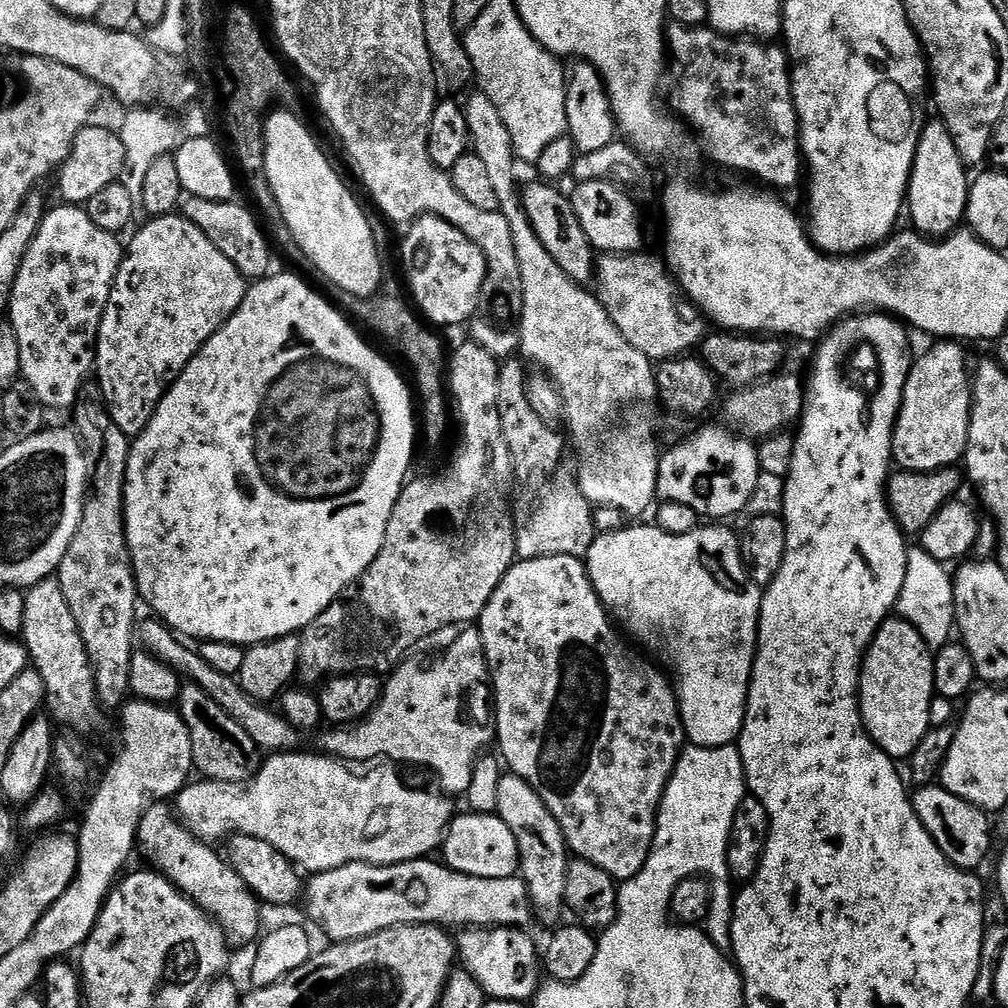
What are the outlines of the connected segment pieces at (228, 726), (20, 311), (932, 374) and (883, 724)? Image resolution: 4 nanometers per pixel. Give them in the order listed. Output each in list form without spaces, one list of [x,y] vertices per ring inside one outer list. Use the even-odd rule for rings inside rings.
[[[188,682],[181,687],[178,711],[190,736],[193,769],[200,772],[203,779],[218,784],[247,785],[262,763],[262,750],[254,738],[250,738],[250,734],[246,734],[246,730],[214,702],[214,698],[194,683]]]
[[[59,206],[53,210],[45,211],[44,221],[38,230],[38,234],[34,238],[34,242],[30,242],[30,250],[26,250],[26,258],[22,258],[22,266],[18,270],[18,278],[14,282],[14,290],[12,297],[8,303],[7,323],[11,324],[14,334],[18,336],[18,347],[22,350],[22,370],[20,375],[23,383],[31,388],[32,392],[40,399],[40,403],[45,409],[52,408],[68,408],[81,399],[80,387],[84,384],[87,376],[91,377],[94,372],[96,363],[96,335],[100,333],[100,323],[104,317],[104,311],[108,305],[108,299],[112,293],[112,283],[116,280],[116,275],[120,269],[120,264],[124,261],[125,249],[119,244],[117,233],[107,232],[106,230],[98,230],[98,226],[94,226],[94,222],[90,222],[87,211],[80,206]]]
[[[936,342],[929,352],[915,357],[906,382],[896,429],[892,435],[892,458],[897,469],[905,472],[937,472],[940,468],[959,465],[968,449],[968,427],[972,417],[970,363],[960,342]]]
[[[889,618],[872,639],[872,645],[864,653],[864,662],[860,670],[860,717],[864,719],[864,729],[869,738],[878,745],[887,756],[897,762],[907,761],[914,754],[914,746],[922,742],[929,728],[930,708],[936,687],[934,686],[934,659],[933,649],[928,643],[910,626],[910,622],[899,618]]]

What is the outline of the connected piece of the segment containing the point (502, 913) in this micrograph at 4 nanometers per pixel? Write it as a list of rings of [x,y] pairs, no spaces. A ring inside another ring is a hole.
[[[425,858],[401,864],[347,864],[329,872],[317,872],[303,889],[302,904],[308,907],[309,918],[332,942],[366,938],[399,924],[435,924],[455,930],[524,930],[528,923],[533,923],[532,899],[523,876],[478,878],[434,861]]]

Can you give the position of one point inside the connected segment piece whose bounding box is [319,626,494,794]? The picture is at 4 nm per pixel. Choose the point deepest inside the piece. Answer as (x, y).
(440, 716)

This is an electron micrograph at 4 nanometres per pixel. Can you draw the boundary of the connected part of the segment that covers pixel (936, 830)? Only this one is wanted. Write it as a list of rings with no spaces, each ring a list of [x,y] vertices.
[[[936,782],[917,787],[915,791],[911,793],[912,805],[922,826],[926,826],[930,838],[934,838],[938,850],[946,854],[955,868],[976,870],[994,845],[994,824],[989,813],[958,798],[958,794],[950,794],[950,790],[940,787]]]

